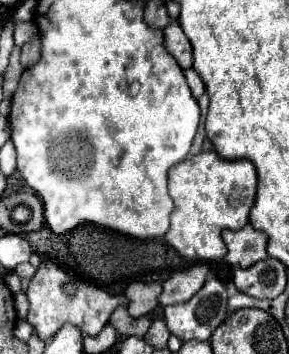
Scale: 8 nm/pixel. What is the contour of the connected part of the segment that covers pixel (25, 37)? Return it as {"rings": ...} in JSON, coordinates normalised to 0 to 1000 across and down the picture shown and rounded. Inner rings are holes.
{"rings":[[[76,62],[55,82],[55,127],[66,133],[107,113],[107,102],[128,90],[128,73],[114,62]]]}

